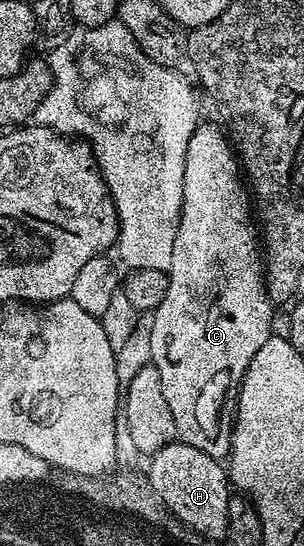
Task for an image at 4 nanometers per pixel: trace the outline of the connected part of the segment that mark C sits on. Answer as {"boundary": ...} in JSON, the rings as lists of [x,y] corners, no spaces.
{"boundary":[[[200,122],[193,137],[189,137],[183,212],[173,245],[173,261],[167,272],[165,297],[150,316],[151,332],[146,332],[145,338],[151,351],[150,366],[161,373],[161,393],[165,393],[165,401],[169,401],[178,442],[193,445],[193,449],[201,449],[201,453],[223,461],[231,453],[231,428],[235,426],[239,387],[253,357],[257,357],[257,349],[273,335],[273,304],[267,297],[265,263],[261,258],[249,191],[241,178],[241,164],[222,126],[212,123]]]}

